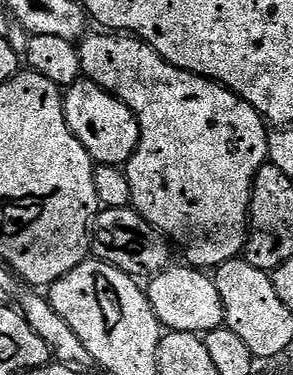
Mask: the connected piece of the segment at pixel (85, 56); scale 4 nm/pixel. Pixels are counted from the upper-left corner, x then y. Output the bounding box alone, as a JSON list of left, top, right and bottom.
[77,30,269,270]

